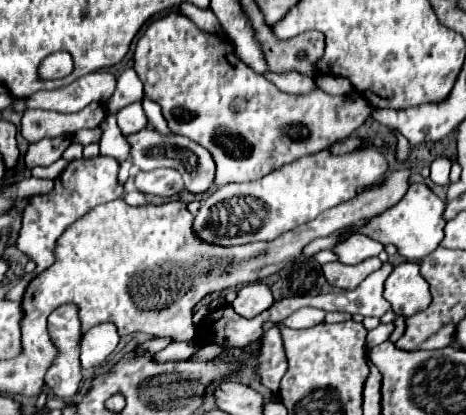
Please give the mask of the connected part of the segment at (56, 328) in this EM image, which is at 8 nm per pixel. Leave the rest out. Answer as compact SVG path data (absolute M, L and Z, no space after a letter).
M65 303L61 307L57 307L51 315L49 315L49 337L53 341L53 345L57 347L57 355L49 367L49 371L45 373L45 385L61 399L73 399L79 391L79 383L81 383L81 365L79 365L79 341L81 341L81 319L79 319L79 311L77 307L73 307L73 303Z

